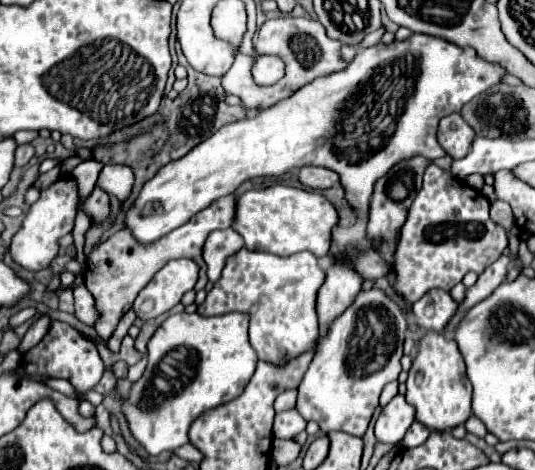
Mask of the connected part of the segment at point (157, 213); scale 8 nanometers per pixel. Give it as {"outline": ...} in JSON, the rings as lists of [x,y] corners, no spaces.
{"outline":[[[412,34],[408,40],[402,42],[380,42],[376,46],[364,48],[362,52],[358,50],[354,60],[344,70],[306,84],[288,100],[264,108],[256,116],[222,126],[208,140],[194,146],[186,156],[162,166],[156,176],[142,186],[138,198],[124,212],[124,228],[128,228],[140,244],[152,244],[170,234],[174,228],[186,224],[196,212],[208,208],[218,198],[232,194],[242,182],[258,176],[286,174],[288,162],[306,162],[310,166],[322,166],[338,172],[350,206],[366,212],[374,182],[384,176],[396,164],[396,160],[414,154],[424,154],[426,158],[434,160],[444,156],[436,140],[440,118],[452,112],[460,112],[460,108],[474,96],[498,84],[502,74],[504,68],[484,62],[474,52],[474,48],[460,48],[450,44],[448,40],[426,34]]]}

